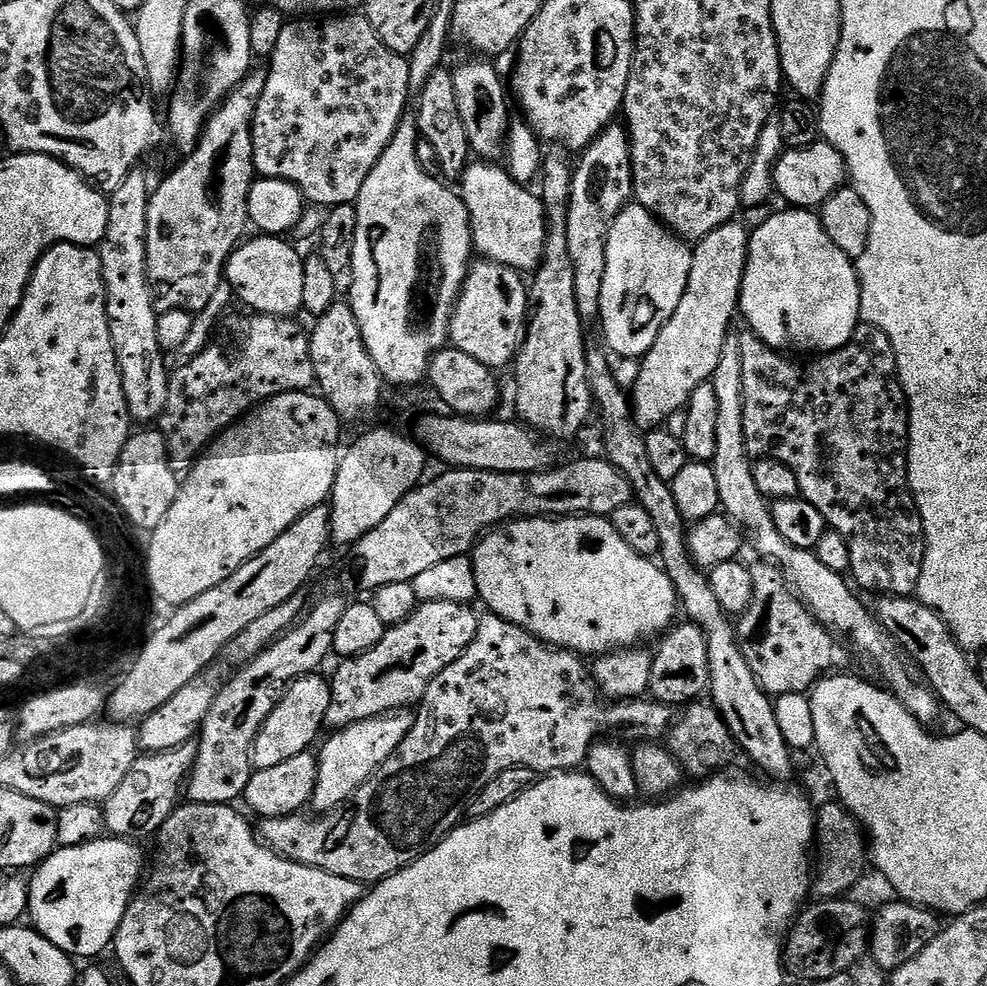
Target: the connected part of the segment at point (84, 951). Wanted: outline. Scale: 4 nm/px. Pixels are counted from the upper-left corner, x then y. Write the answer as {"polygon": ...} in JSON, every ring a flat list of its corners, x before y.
{"polygon":[[101,838,69,848,57,847,56,851,47,856,31,873,33,876,28,884,27,910,31,927,73,958,96,956,107,948,109,951,110,945,115,941,118,926,128,909,128,903,132,901,146,868,144,852,136,844,139,843,132,838]]}

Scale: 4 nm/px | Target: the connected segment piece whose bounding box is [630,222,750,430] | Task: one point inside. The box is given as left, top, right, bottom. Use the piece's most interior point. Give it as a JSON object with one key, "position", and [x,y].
{"position":[684,356]}

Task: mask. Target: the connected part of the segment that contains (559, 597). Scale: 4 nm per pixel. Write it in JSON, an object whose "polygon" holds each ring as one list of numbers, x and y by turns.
{"polygon":[[565,516,563,518,517,518,507,521,503,526,489,531,477,543,474,555,471,557,473,570,476,575,479,599,488,603,489,613,506,618,527,632,532,633,545,644,554,648,567,648,568,651,583,654,588,658,595,658,601,654,615,652,621,648,630,648,641,642,648,642,651,636,659,637,673,627,678,616,678,597,670,578,664,573,663,567,655,559,638,554,622,542,622,534,614,530,611,519,602,516]]}

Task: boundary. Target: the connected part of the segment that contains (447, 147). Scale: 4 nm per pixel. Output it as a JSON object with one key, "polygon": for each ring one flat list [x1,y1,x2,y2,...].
{"polygon":[[441,66,436,72,430,74,426,86,418,93,414,109,416,117,416,131,419,139,430,142,434,146,438,158,439,175,445,181,456,182,468,169,472,147,470,138,466,138,466,125,458,114,458,102,454,99,454,78,447,67]]}

